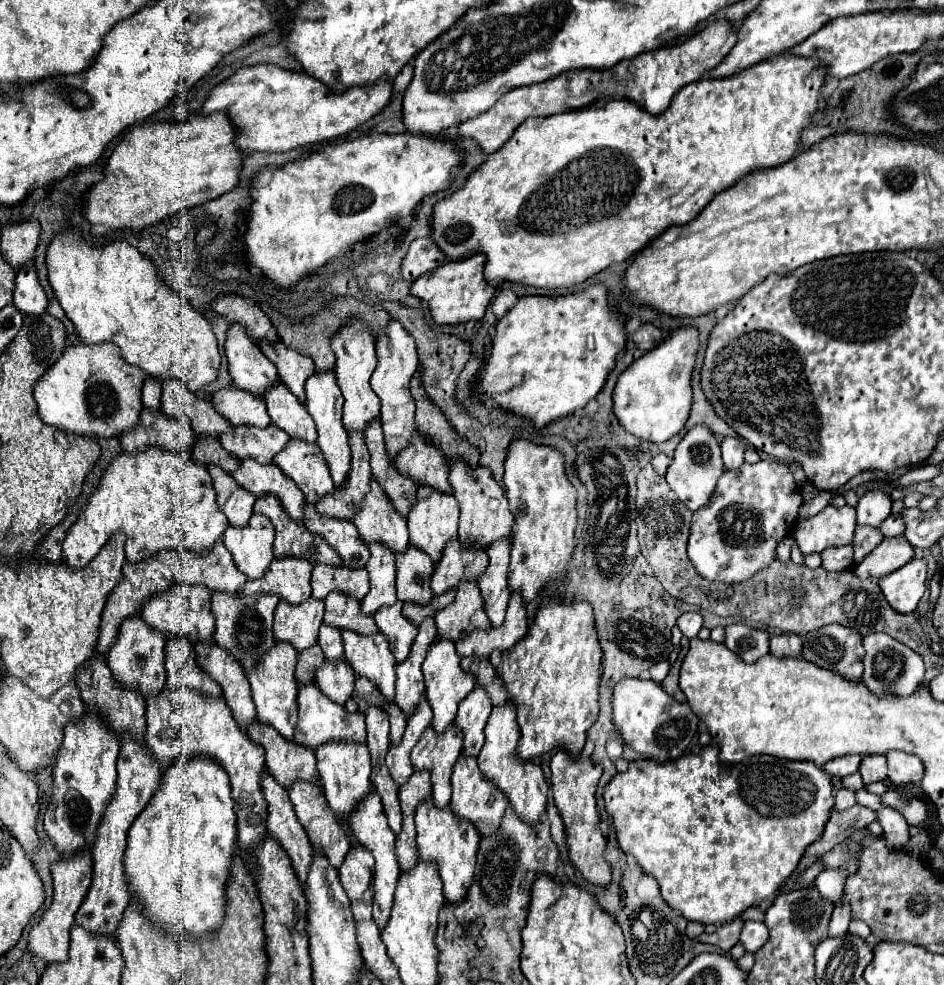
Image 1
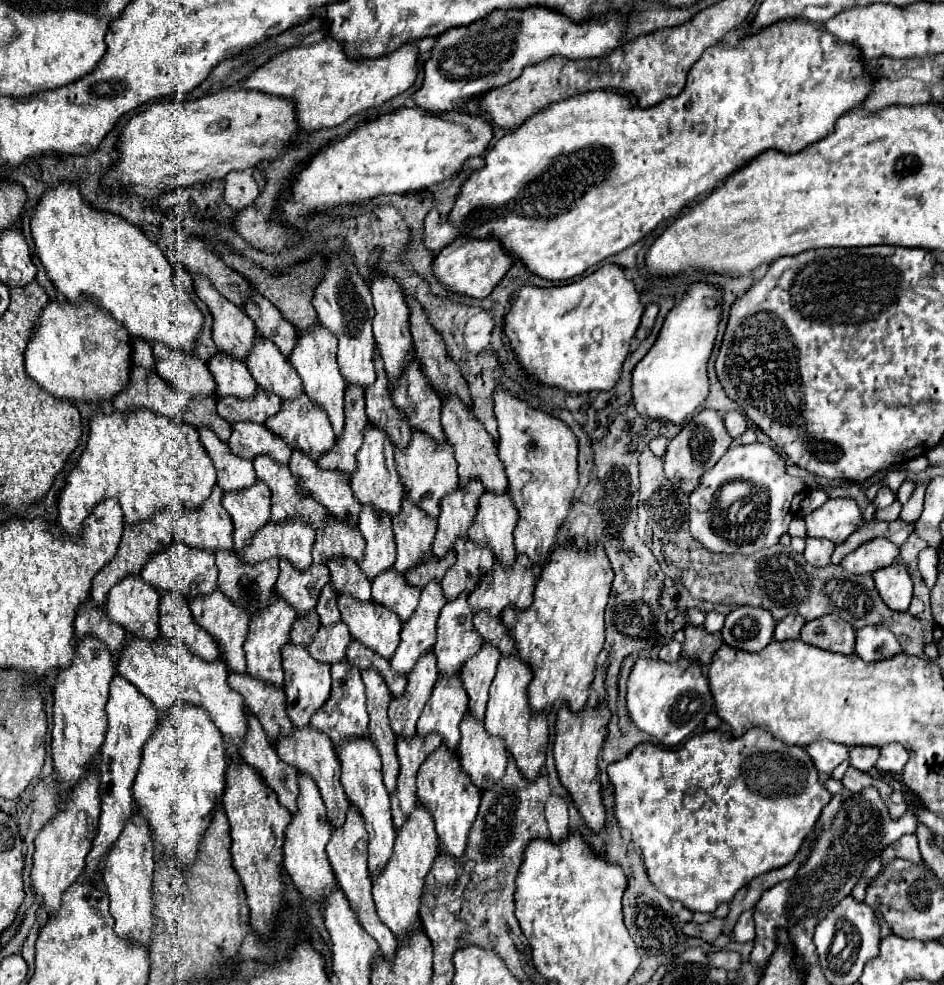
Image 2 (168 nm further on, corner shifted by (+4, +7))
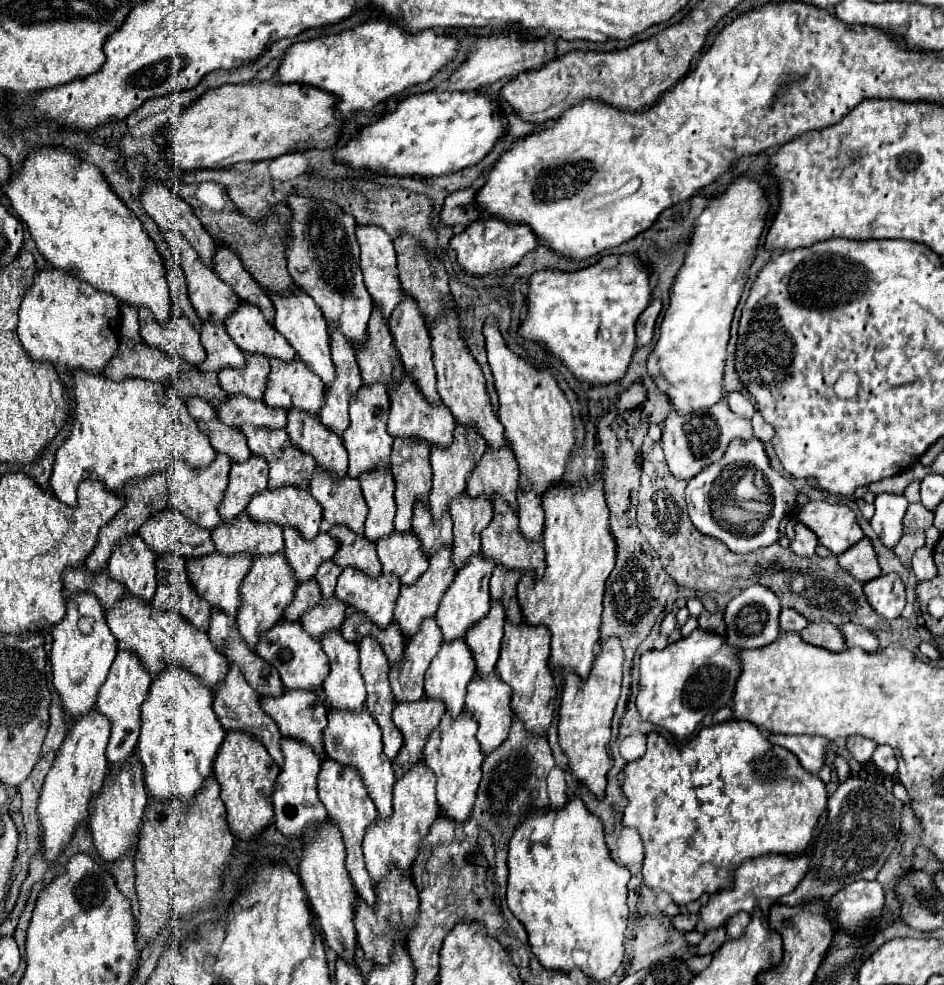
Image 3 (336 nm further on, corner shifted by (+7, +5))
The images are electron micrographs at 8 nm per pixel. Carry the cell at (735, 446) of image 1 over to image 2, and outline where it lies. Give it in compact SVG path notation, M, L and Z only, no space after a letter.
M729 410L725 414L725 426L727 426L729 434L737 440L747 430L747 416L743 416L741 410Z

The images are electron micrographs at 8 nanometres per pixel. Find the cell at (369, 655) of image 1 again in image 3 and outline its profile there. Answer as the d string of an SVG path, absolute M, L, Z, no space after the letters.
M344 570L336 584L336 598L366 614L380 630L392 624L400 582L396 578L364 578L358 570Z

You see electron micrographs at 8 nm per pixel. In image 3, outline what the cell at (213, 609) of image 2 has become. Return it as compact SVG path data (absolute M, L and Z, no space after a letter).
M214 552L212 558L204 558L204 562L186 562L186 572L190 578L190 584L194 586L196 594L210 604L210 608L224 612L230 618L238 616L240 608L240 586L250 572L252 558L236 554L236 558L224 558L222 554Z

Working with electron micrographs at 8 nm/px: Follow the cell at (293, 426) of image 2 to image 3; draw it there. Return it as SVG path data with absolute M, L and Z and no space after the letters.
M294 358L292 366L272 366L264 402L270 408L282 408L286 412L300 410L318 416L324 406L324 384L304 362Z

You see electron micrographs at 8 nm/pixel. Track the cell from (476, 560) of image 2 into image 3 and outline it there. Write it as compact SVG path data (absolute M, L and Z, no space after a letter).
M466 494L460 502L452 504L450 510L454 522L454 548L452 548L452 564L462 570L472 554L480 552L480 532L492 520L492 504L486 498L470 500Z

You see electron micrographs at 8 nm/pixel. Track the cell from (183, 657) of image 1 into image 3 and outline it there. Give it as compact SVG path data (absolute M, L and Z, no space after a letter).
M158 558L156 560L156 582L158 590L152 600L152 606L162 612L178 610L196 630L208 632L210 628L210 610L204 602L196 602L192 586L188 586L186 562L182 558Z

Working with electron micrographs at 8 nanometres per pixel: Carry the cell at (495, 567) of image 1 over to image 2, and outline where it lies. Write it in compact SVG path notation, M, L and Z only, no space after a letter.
M483 492L479 498L479 514L475 514L475 524L471 524L469 538L479 544L489 544L499 562L513 564L513 528L517 520L519 512L515 512L509 492L503 496L495 496L495 492Z

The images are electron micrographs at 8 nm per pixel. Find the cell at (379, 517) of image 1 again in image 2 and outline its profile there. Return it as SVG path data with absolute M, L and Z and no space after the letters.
M367 424L367 428L363 430L363 446L357 452L357 468L351 474L351 488L355 498L361 504L379 508L389 516L399 514L403 498L403 486L399 484L399 472L395 468L393 450L395 446L391 444L391 440L387 440L387 432L379 432L379 428L371 428L371 424Z

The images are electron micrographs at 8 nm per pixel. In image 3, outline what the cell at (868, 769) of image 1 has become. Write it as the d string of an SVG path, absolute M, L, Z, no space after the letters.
M852 736L852 738L848 738L848 750L852 752L852 756L854 756L856 762L866 764L866 762L872 758L874 750L876 750L876 742L872 742L872 740L868 740L868 738Z

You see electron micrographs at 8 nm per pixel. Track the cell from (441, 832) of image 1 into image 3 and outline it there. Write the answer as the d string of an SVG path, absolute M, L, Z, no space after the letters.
M464 712L460 718L456 718L456 722L444 714L440 726L428 738L428 744L424 748L424 764L436 776L436 798L446 818L464 824L472 816L476 790L482 778L482 762L484 756L480 754L480 746L476 742L476 722L472 722Z

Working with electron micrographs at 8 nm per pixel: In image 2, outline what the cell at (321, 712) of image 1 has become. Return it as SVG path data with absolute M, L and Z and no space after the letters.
M285 644L283 646L283 672L285 672L285 680L283 680L283 690L287 694L287 714L291 718L291 722L301 728L309 722L309 718L325 704L325 700L329 698L331 692L331 674L329 674L329 664L317 662L315 658L311 658L311 654L307 652L307 648L299 648L295 644Z

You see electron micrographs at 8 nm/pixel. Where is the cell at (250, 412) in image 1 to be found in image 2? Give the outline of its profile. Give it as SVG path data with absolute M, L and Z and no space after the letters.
M217 352L209 360L209 370L215 376L219 396L233 394L237 398L251 398L255 394L257 384L251 372L247 372L245 362L231 360L231 356L223 356L223 352Z

